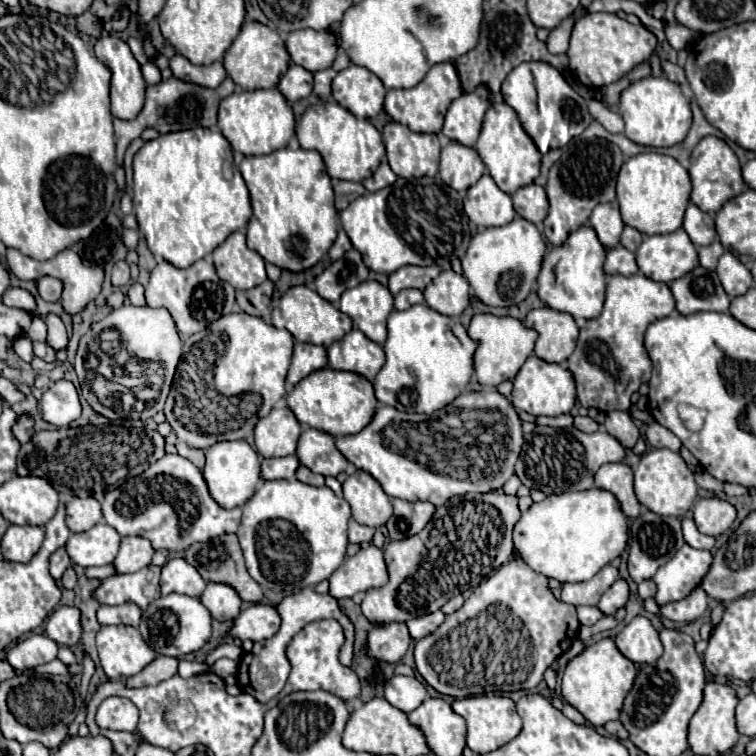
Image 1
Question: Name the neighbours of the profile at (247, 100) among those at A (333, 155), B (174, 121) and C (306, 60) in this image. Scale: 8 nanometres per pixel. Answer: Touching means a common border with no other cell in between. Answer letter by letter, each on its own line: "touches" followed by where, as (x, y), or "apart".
A: touches (294, 128)
B: touches (219, 105)
C: apart

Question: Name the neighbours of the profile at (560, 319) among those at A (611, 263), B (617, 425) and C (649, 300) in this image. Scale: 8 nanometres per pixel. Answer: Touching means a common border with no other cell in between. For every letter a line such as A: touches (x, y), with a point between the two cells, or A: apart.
A: apart
B: apart
C: touches (575, 345)

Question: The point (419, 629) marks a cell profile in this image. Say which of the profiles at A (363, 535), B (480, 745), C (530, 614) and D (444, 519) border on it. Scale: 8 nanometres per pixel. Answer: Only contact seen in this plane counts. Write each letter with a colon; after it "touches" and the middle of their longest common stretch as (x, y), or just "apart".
A: apart
B: apart
C: touches (435, 629)
D: touches (423, 615)

